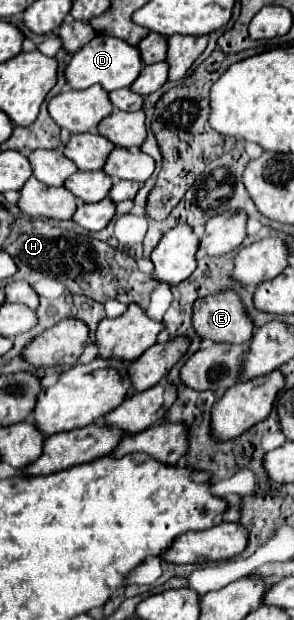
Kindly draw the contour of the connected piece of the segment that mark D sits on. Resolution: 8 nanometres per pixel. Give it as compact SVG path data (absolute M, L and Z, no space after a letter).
M98 34L94 40L90 40L82 50L78 50L72 56L72 62L66 68L66 80L74 90L84 90L92 84L100 84L104 90L112 92L118 88L128 88L134 84L134 78L142 72L144 62L138 54L138 48L112 36Z

